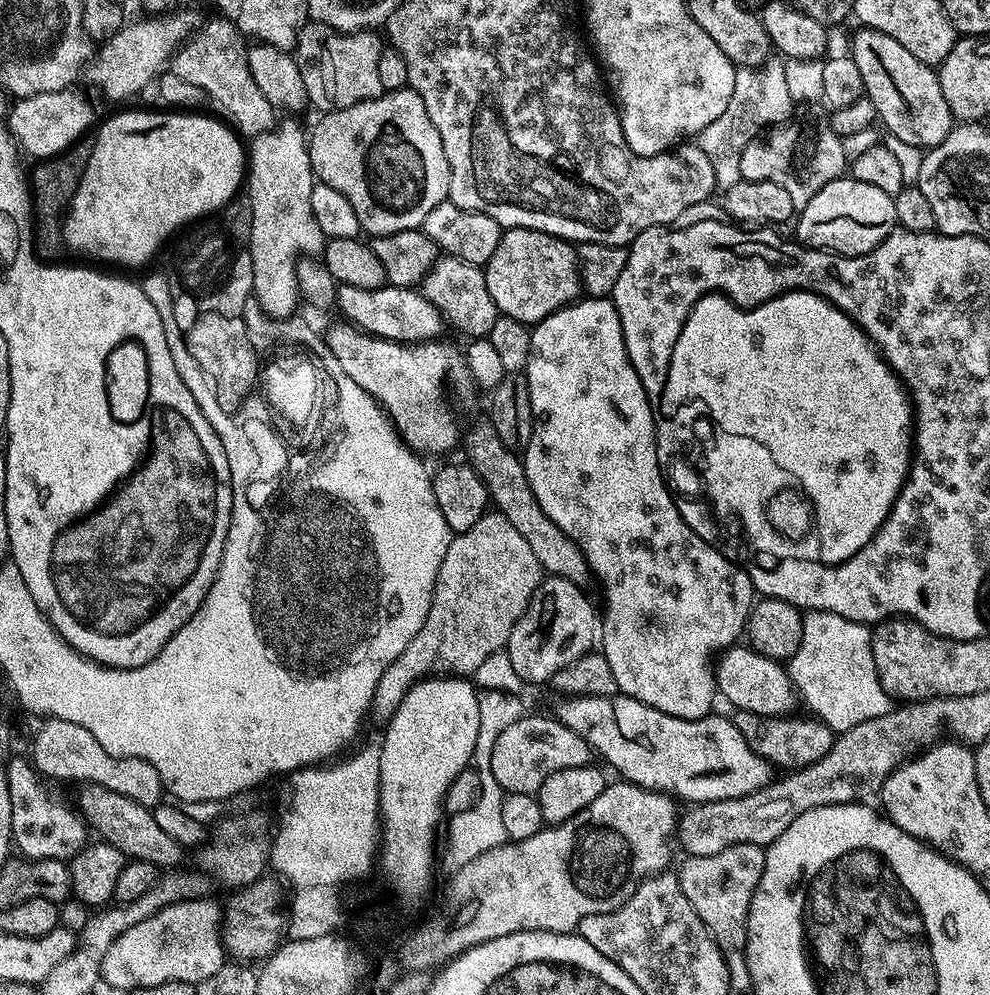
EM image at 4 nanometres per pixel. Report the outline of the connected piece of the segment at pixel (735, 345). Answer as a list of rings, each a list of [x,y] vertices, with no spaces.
[[[812,292],[775,297],[773,301],[758,305],[758,312],[746,316],[736,312],[734,308],[728,307],[723,300],[711,299],[704,300],[698,309],[692,309],[684,323],[682,334],[678,334],[676,357],[673,360],[671,379],[663,395],[663,405],[672,407],[680,404],[680,400],[688,400],[688,396],[704,396],[704,400],[708,400],[708,404],[712,405],[715,415],[720,417],[722,428],[738,433],[745,432],[755,435],[756,440],[764,440],[764,444],[768,444],[768,450],[764,448],[764,456],[768,456],[774,466],[778,462],[788,474],[792,472],[800,477],[800,480],[804,481],[804,488],[808,488],[812,492],[813,500],[816,500],[817,512],[820,512],[820,548],[824,548],[822,563],[840,560],[840,556],[848,556],[848,552],[858,553],[864,546],[864,540],[868,540],[868,532],[872,532],[872,528],[880,524],[880,516],[884,516],[888,500],[896,500],[892,497],[892,492],[900,492],[903,487],[904,456],[910,451],[910,400],[904,385],[882,359],[864,331],[845,312]]]

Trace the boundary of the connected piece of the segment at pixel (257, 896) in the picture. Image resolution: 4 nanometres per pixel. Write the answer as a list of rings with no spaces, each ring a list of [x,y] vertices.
[[[261,878],[233,891],[222,908],[222,939],[227,955],[240,962],[263,962],[280,947],[290,919],[286,911],[286,888],[279,879]]]

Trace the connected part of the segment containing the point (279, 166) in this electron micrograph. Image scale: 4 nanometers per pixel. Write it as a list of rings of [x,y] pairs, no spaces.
[[[295,119],[285,120],[288,120],[285,124],[277,123],[271,130],[251,137],[250,147],[246,152],[246,195],[250,198],[254,210],[254,226],[246,245],[254,266],[252,294],[264,315],[272,317],[276,322],[287,320],[297,311],[296,303],[301,303],[302,283],[300,284],[299,278],[296,277],[298,261],[303,256],[312,258],[323,253],[326,243],[322,230],[318,230],[318,222],[314,222],[314,210],[310,210],[310,190],[314,183],[314,173],[308,153],[306,132],[292,121]]]

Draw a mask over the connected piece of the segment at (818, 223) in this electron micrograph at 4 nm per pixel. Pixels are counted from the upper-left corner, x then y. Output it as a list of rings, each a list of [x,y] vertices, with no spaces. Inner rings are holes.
[[[841,178],[822,186],[795,217],[795,239],[805,248],[823,248],[839,256],[865,256],[897,227],[892,196],[878,186],[869,186],[851,178]]]

